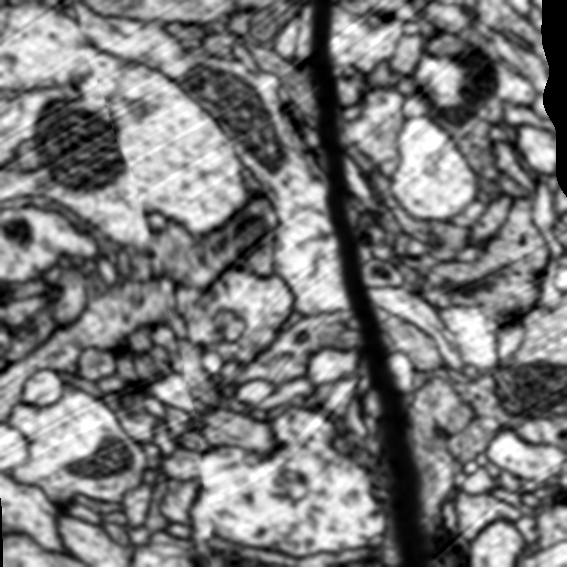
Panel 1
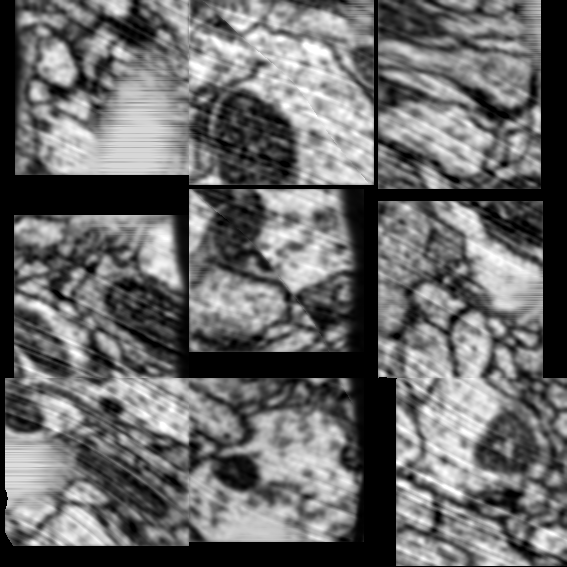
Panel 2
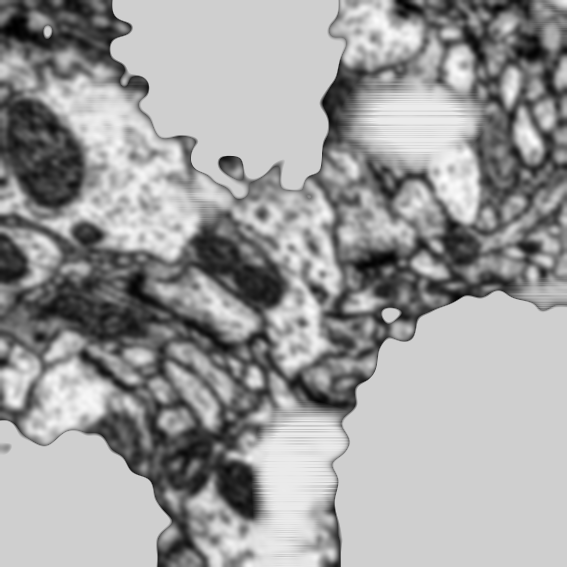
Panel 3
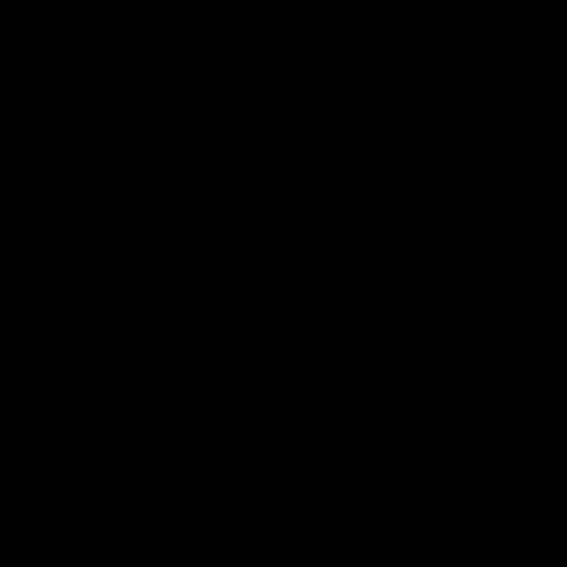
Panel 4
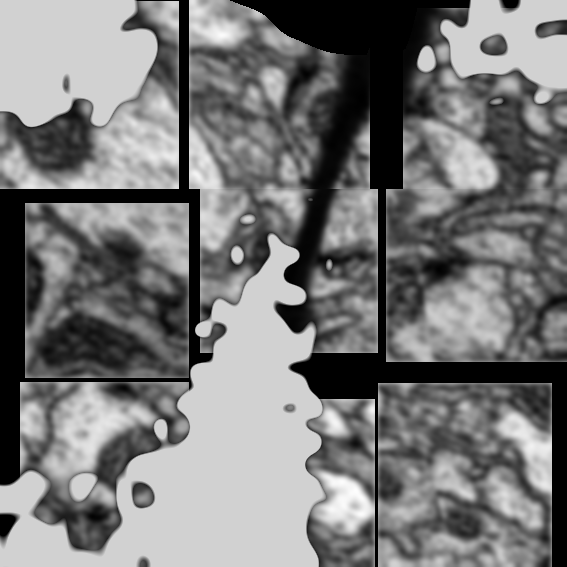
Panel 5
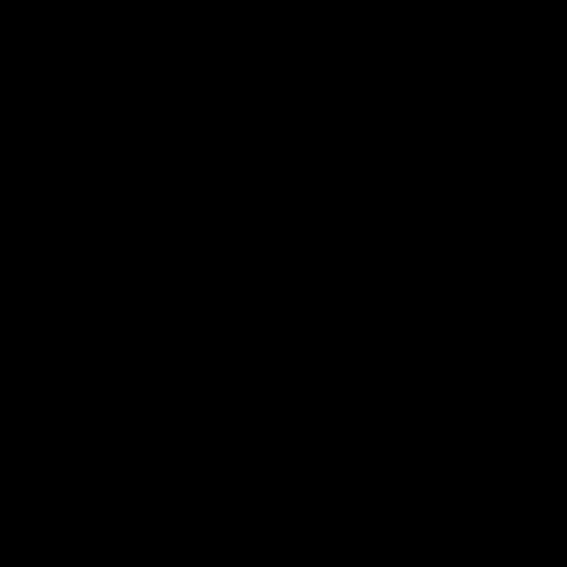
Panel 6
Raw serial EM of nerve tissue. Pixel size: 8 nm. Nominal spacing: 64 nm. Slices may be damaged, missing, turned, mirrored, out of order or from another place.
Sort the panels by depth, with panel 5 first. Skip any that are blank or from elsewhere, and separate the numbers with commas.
5, 3, 2, 1

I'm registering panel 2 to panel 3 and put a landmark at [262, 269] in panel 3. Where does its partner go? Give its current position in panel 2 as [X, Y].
[251, 203]

